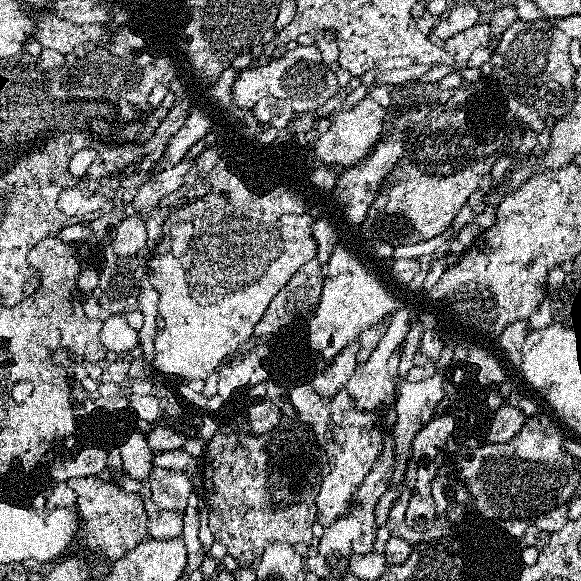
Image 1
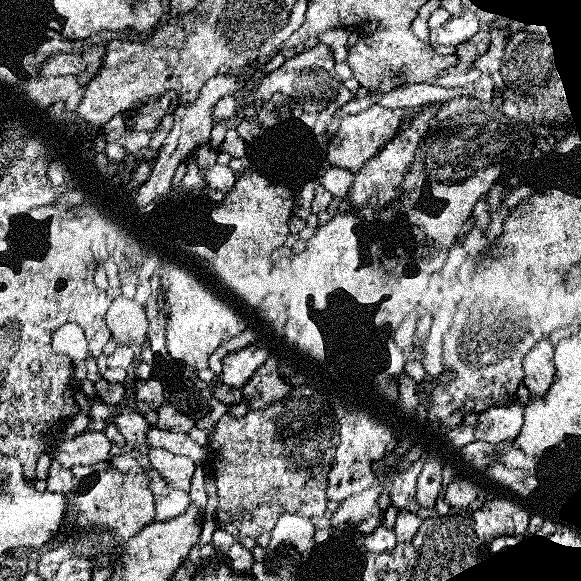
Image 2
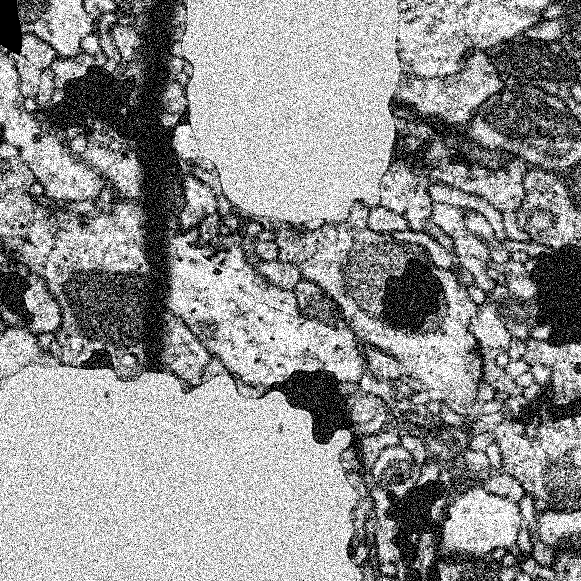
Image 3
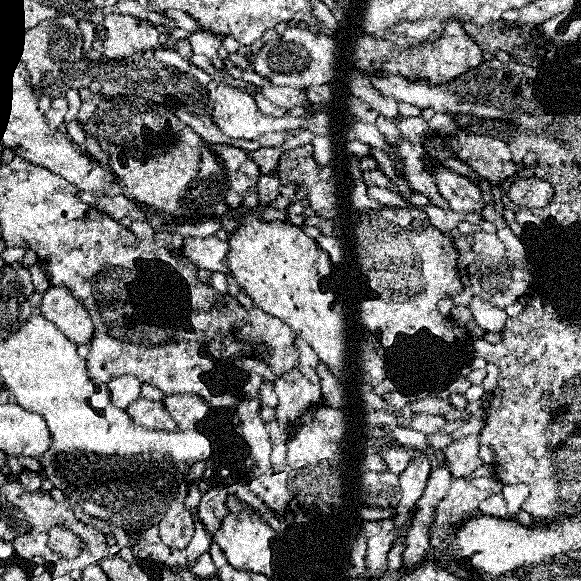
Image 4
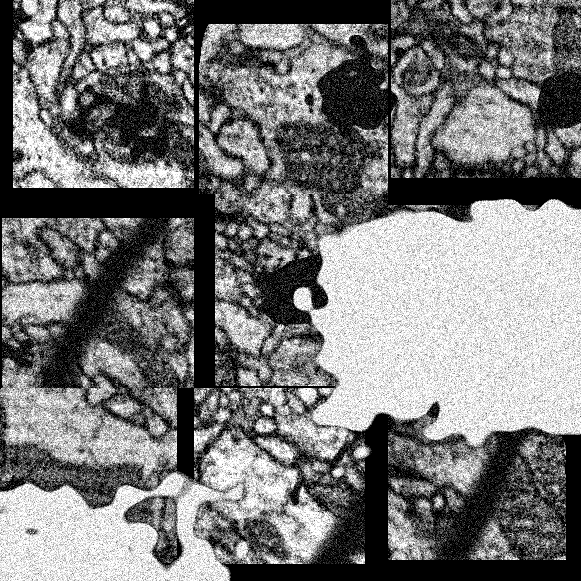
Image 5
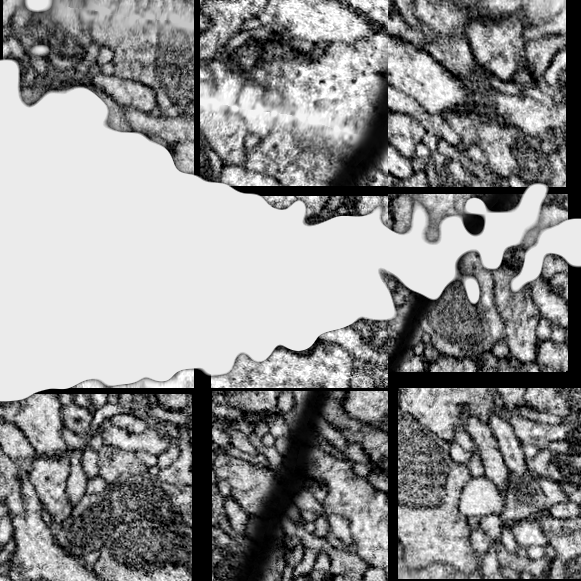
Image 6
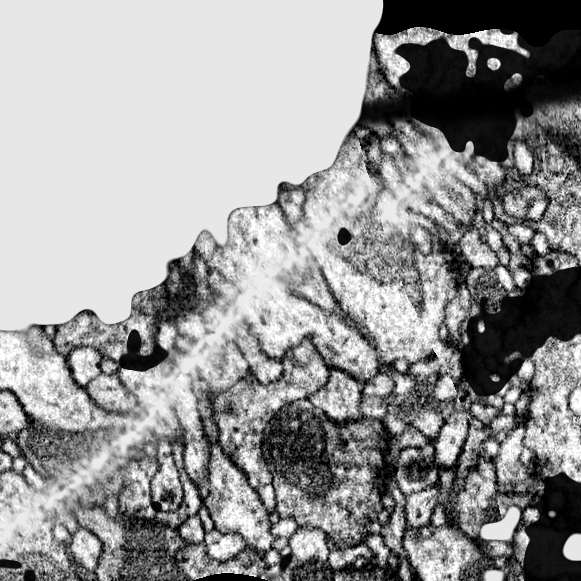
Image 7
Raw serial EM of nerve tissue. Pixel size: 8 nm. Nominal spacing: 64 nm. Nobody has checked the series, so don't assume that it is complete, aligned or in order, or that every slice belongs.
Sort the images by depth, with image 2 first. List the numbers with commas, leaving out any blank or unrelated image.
2, 1, 7, 4, 3, 5, 6

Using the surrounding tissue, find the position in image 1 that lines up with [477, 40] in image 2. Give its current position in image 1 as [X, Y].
[476, 29]

